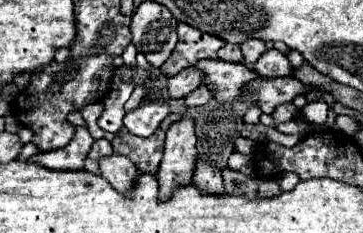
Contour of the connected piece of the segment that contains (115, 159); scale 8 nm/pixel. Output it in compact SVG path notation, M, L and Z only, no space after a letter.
M112 153L106 155L98 161L100 165L100 173L104 179L110 181L110 185L118 191L128 191L138 175L138 169L134 167L134 163L130 159L126 159L124 155Z

